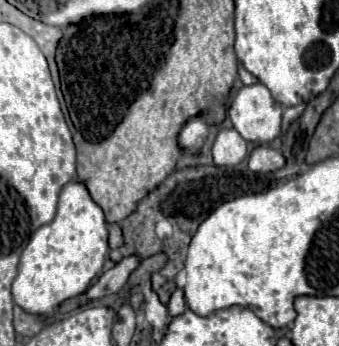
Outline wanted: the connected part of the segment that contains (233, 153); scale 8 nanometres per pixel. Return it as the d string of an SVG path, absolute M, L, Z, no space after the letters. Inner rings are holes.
M222 129L212 145L216 165L238 165L246 157L246 141L236 129Z

